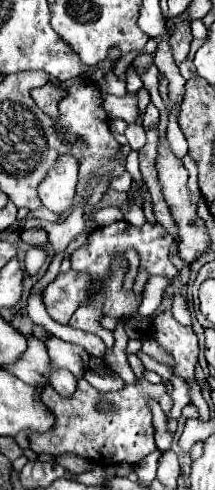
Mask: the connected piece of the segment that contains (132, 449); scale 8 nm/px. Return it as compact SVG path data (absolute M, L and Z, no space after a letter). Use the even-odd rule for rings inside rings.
M79 379L77 391L71 397L61 397L51 387L45 387L43 401L55 415L55 427L47 433L31 435L31 449L35 453L49 453L49 455L65 455L73 453L83 459L91 459L103 465L117 465L117 463L139 463L143 457L157 449L155 445L155 429L151 423L151 411L147 407L145 397L159 399L165 393L165 385L151 385L149 381L139 381L137 385L127 385L121 391L101 395L93 389L85 379ZM99 399L107 403L115 403L117 411L101 413L97 411Z

